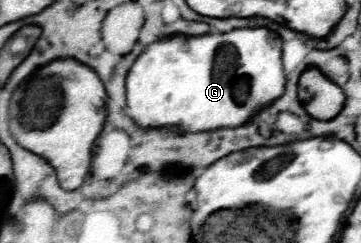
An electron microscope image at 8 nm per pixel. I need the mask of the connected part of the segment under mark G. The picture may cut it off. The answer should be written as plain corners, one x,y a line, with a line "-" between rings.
263,26
237,28
225,34
161,38
139,54
127,74
125,114
143,128
175,126
181,132
241,126
253,110
283,94
281,46
281,36

